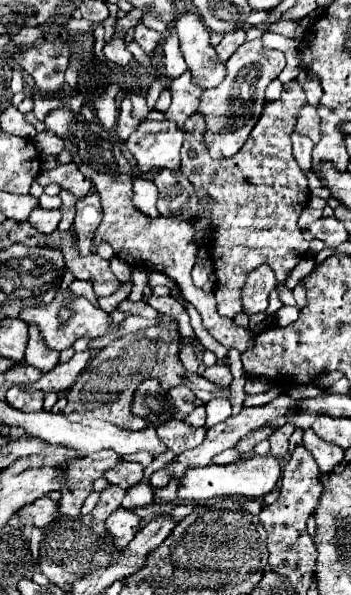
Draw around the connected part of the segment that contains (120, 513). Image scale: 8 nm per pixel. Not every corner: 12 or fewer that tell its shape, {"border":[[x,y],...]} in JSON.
{"border":[[125,508],[105,520],[115,550],[133,540],[139,516]]}

